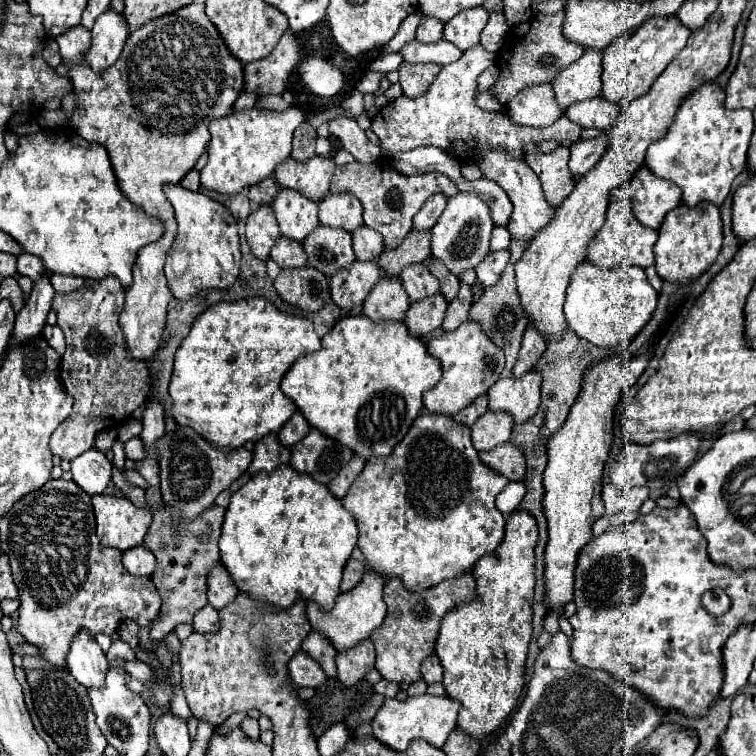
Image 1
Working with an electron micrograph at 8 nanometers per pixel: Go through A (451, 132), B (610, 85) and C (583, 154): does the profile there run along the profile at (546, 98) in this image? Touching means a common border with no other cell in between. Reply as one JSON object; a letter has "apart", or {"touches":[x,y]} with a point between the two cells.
{"A":{"touches":[532,126]},"B":"apart","C":"apart"}

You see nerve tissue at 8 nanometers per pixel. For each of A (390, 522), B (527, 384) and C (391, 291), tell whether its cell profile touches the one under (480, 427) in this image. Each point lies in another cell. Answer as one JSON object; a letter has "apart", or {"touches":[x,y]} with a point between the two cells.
{"A":{"touches":[471,440]},"B":{"touches":[503,411]},"C":"apart"}

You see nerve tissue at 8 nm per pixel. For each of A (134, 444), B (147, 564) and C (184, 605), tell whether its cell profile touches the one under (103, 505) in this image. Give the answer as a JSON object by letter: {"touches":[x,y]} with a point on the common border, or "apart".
{"A":"apart","B":{"touches":[133,547]},"C":{"touches":[148,529]}}

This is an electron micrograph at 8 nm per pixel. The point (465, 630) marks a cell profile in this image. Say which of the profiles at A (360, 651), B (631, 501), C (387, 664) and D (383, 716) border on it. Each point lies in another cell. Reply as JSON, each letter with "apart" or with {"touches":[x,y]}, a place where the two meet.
{"A":"apart","B":"apart","C":{"touches":[454,608]},"D":{"touches":[458,710]}}

